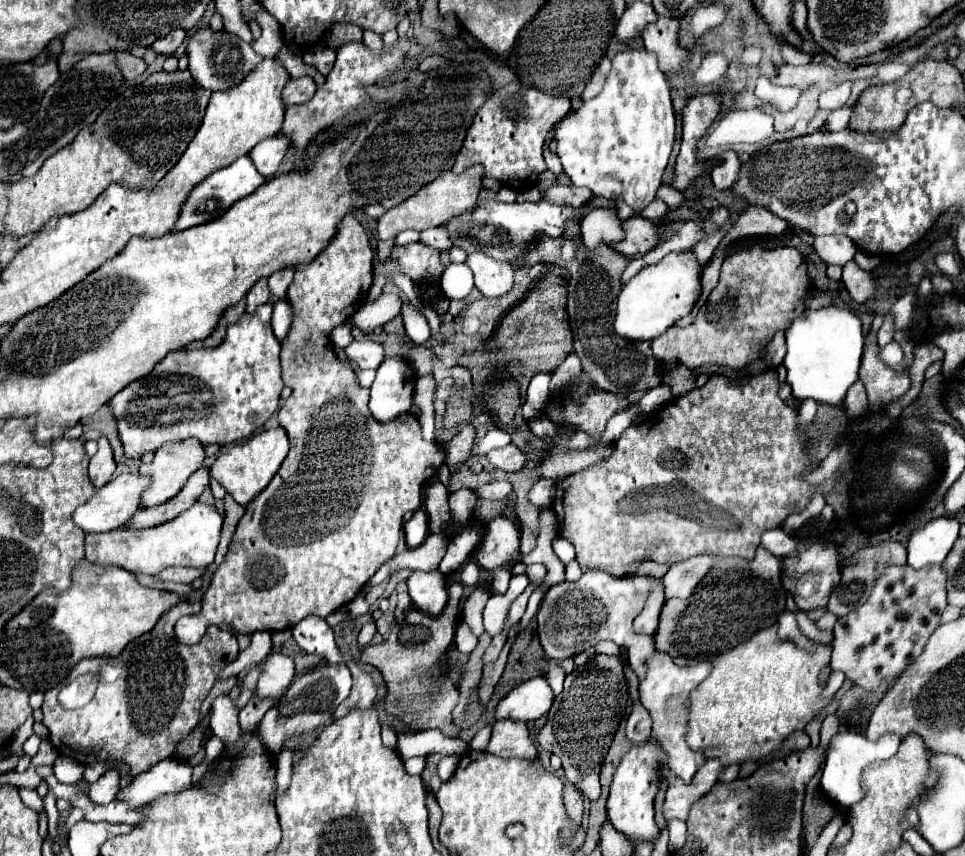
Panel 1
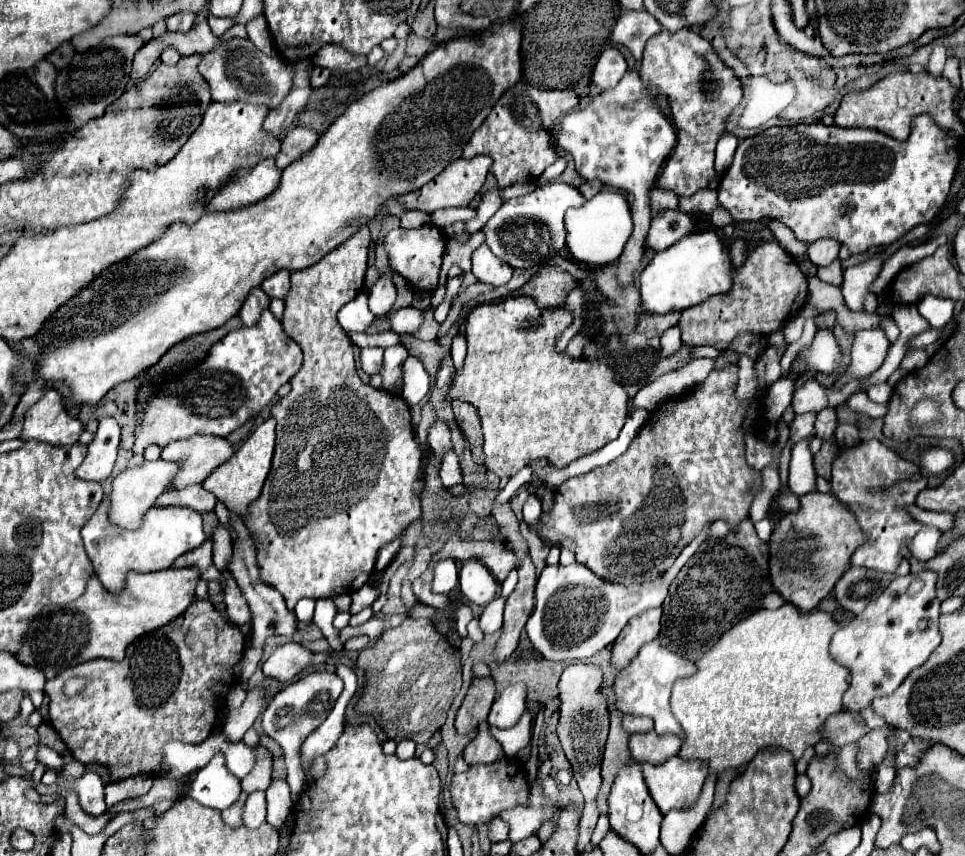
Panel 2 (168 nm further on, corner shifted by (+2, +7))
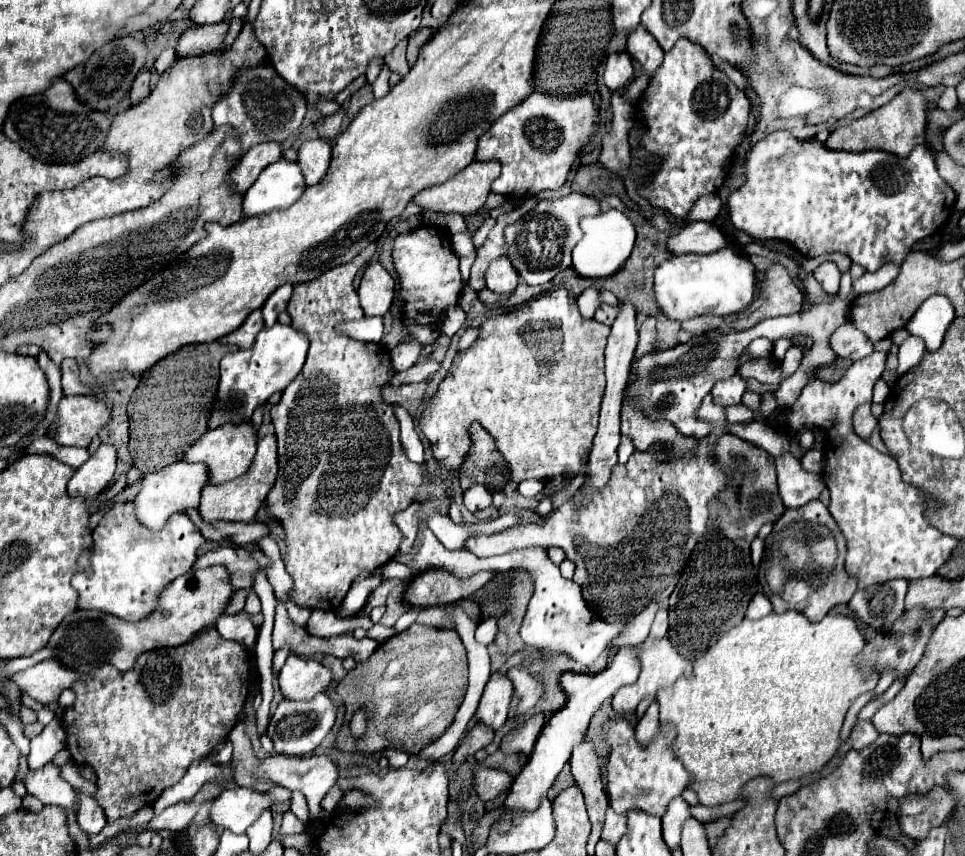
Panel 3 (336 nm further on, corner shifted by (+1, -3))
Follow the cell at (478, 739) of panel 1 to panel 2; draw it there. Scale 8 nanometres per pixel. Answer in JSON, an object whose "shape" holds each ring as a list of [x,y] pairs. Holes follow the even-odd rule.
{"shape":[[[516,683],[504,689],[504,693],[492,703],[488,723],[500,729],[512,727],[518,723],[524,711],[526,711],[526,687],[524,683]]]}

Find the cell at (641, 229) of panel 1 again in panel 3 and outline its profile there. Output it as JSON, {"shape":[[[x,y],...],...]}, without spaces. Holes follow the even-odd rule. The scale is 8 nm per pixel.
{"shape":[[[691,223],[681,227],[675,235],[667,239],[669,253],[713,253],[731,241],[723,231],[711,223]]]}

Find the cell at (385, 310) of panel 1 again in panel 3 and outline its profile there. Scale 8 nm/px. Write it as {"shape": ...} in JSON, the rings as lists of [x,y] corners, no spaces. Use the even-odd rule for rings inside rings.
{"shape":[[[371,263],[359,285],[359,301],[367,317],[383,317],[393,303],[393,277],[379,263]]]}

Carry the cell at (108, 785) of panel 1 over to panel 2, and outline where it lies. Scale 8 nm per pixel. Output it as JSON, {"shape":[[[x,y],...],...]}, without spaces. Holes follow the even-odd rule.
{"shape":[[[84,773],[82,779],[68,779],[62,781],[64,787],[74,787],[80,799],[80,805],[86,813],[98,817],[106,813],[106,803],[104,803],[104,783],[96,773]]]}

